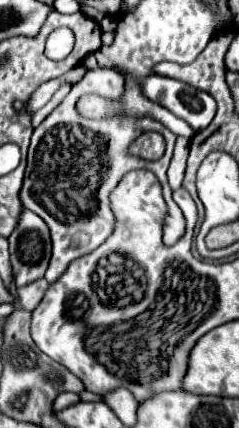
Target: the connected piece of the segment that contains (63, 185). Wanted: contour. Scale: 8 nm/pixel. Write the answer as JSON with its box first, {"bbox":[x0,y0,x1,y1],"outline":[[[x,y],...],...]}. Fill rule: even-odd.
{"bbox":[20,70,184,282],"outline":[[[90,70],[78,84],[72,86],[70,94],[62,100],[62,104],[38,126],[34,128],[32,142],[28,148],[28,166],[24,176],[24,186],[20,192],[24,208],[36,212],[52,232],[52,260],[46,270],[46,280],[56,282],[68,268],[68,264],[88,252],[96,250],[106,236],[114,228],[114,216],[108,206],[108,194],[122,180],[122,176],[136,168],[152,170],[162,188],[164,198],[168,198],[168,216],[164,220],[163,241],[172,246],[184,234],[184,214],[180,206],[172,200],[172,188],[166,178],[168,164],[172,160],[172,150],[176,142],[176,134],[172,134],[164,124],[152,118],[110,118],[110,120],[86,120],[76,112],[76,102],[82,94],[102,94],[106,98],[116,98],[122,94],[124,78],[110,70]],[[144,130],[162,132],[166,138],[166,154],[156,160],[138,160],[130,156],[126,150],[134,138],[138,138]],[[52,206],[56,208],[52,214]]]}

